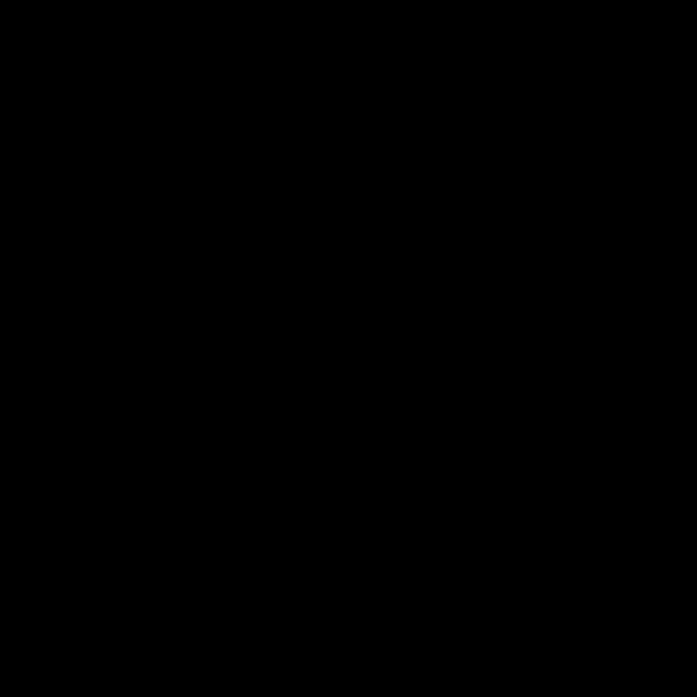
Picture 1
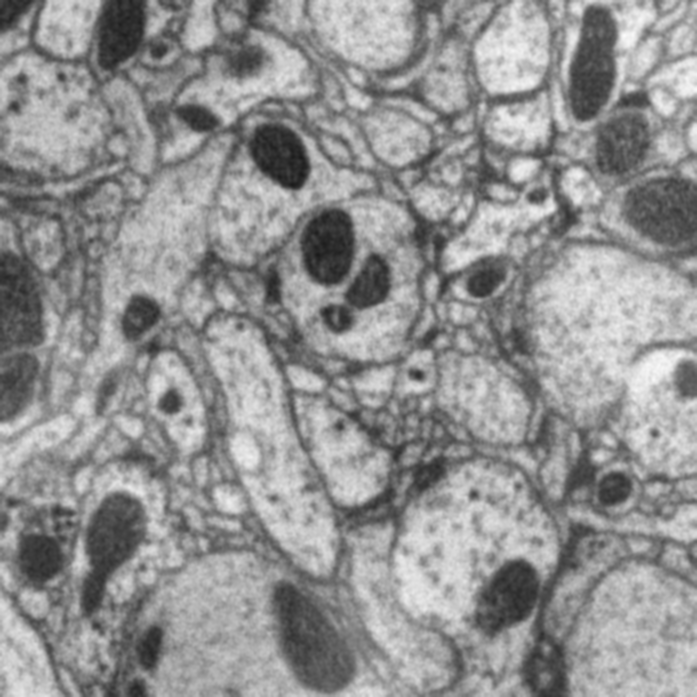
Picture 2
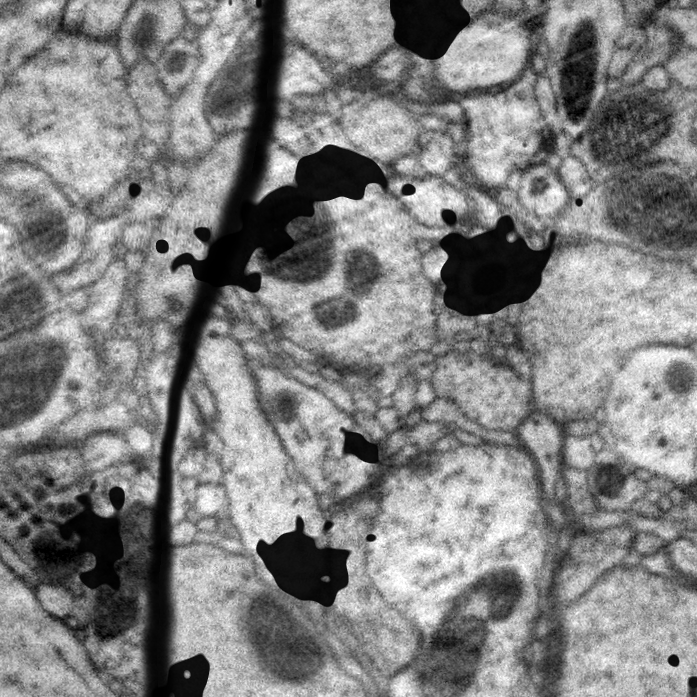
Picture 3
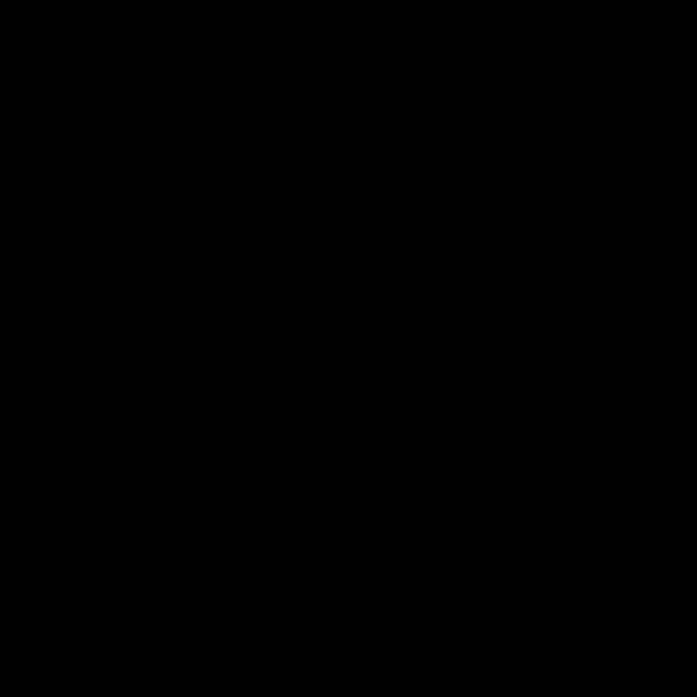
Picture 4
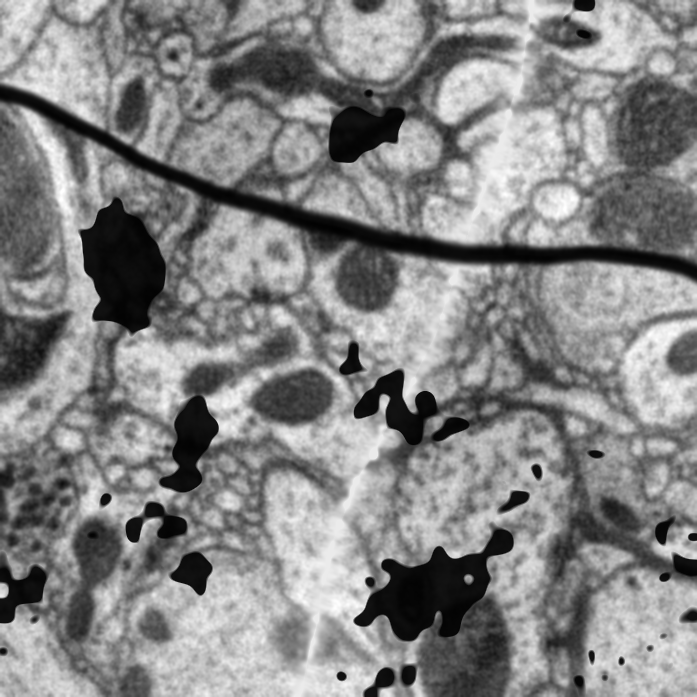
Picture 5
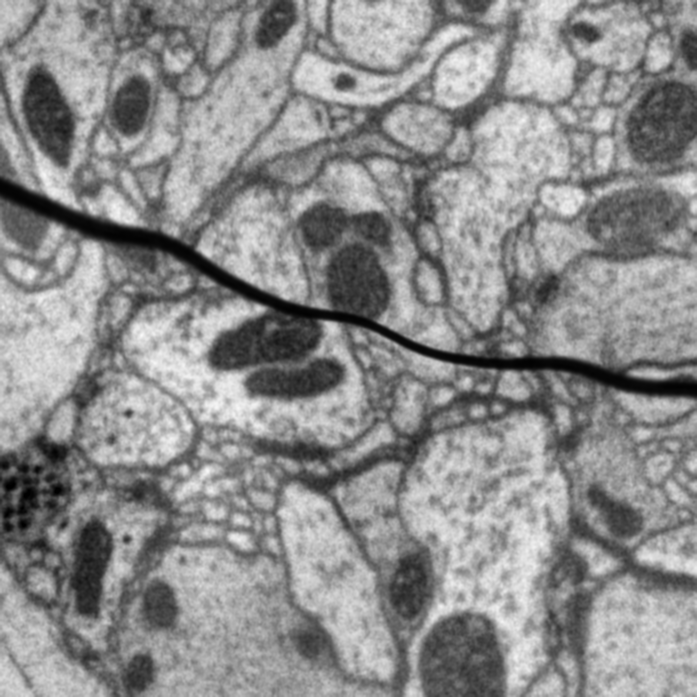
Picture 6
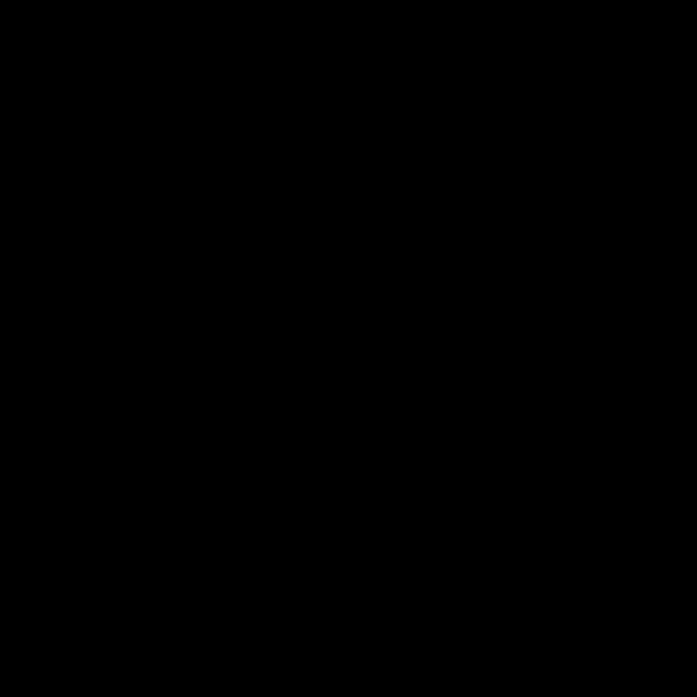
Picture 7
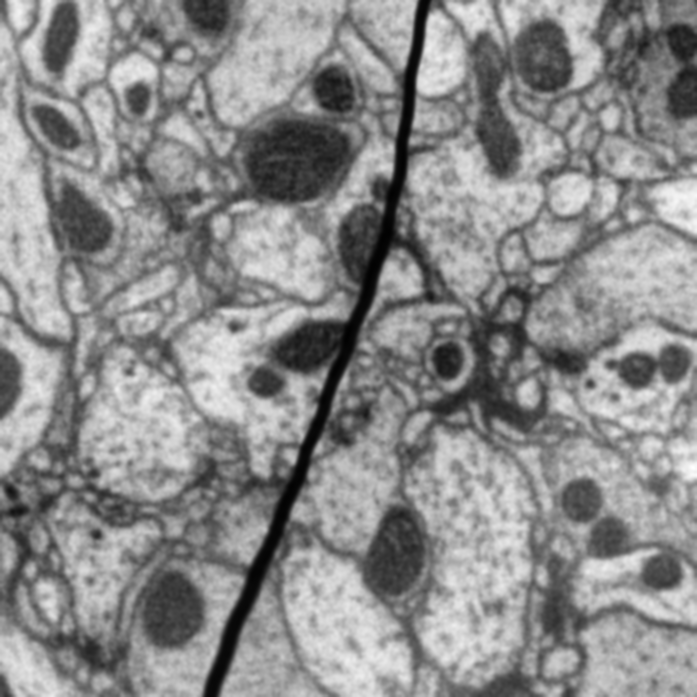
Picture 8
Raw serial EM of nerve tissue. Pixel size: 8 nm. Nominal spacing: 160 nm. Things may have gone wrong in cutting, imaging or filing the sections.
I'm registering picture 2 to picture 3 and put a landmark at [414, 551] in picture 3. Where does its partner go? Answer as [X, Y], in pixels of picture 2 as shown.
[431, 554]

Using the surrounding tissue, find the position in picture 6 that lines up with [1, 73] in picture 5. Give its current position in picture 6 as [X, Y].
[6, 55]

